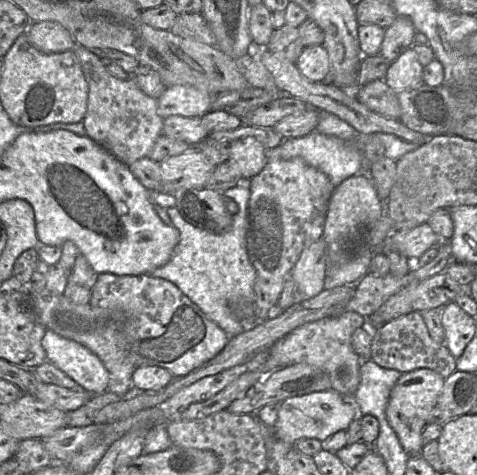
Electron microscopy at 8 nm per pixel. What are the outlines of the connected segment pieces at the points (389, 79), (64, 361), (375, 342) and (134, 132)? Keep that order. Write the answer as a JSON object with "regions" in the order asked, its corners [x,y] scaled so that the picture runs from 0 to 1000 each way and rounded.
{"regions":[[[[851,103],[824,128],[801,168],[828,198],[874,187],[887,179],[887,141],[868,105]]],[[[99,695],[86,724],[96,754],[193,832],[224,823],[229,785],[214,760],[172,724]]],[[[881,657],[841,663],[780,695],[778,758],[790,768],[845,785],[881,775],[904,777],[931,798],[956,781],[956,754],[929,722],[916,722],[899,705]]],[[[164,95],[151,105],[184,177],[182,234],[172,253],[180,286],[266,349],[308,331],[340,282],[344,251],[329,238],[329,208],[302,198],[277,164],[249,168],[235,160],[205,109]]]]}

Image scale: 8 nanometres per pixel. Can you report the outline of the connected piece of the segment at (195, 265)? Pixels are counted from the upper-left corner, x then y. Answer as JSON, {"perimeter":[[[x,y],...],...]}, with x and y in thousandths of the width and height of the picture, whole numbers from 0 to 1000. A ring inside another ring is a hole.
{"perimeter":[[[503,385],[465,406],[470,413],[484,417],[499,432],[499,446],[488,453],[486,474],[468,491],[451,493],[436,488],[423,480],[411,478],[386,463],[369,436],[358,436],[356,451],[363,457],[363,472],[350,451],[346,438],[323,429],[325,444],[340,467],[348,474],[363,474],[375,486],[375,507],[365,522],[358,543],[342,560],[319,571],[317,579],[329,585],[352,589],[367,598],[379,615],[390,621],[407,640],[442,676],[451,678],[482,712],[495,707],[526,684],[528,676],[505,676],[493,661],[493,651],[501,651],[512,636],[535,634],[532,594],[537,573],[522,549],[514,524],[516,495],[516,448],[522,423],[524,402],[514,385]]]}

